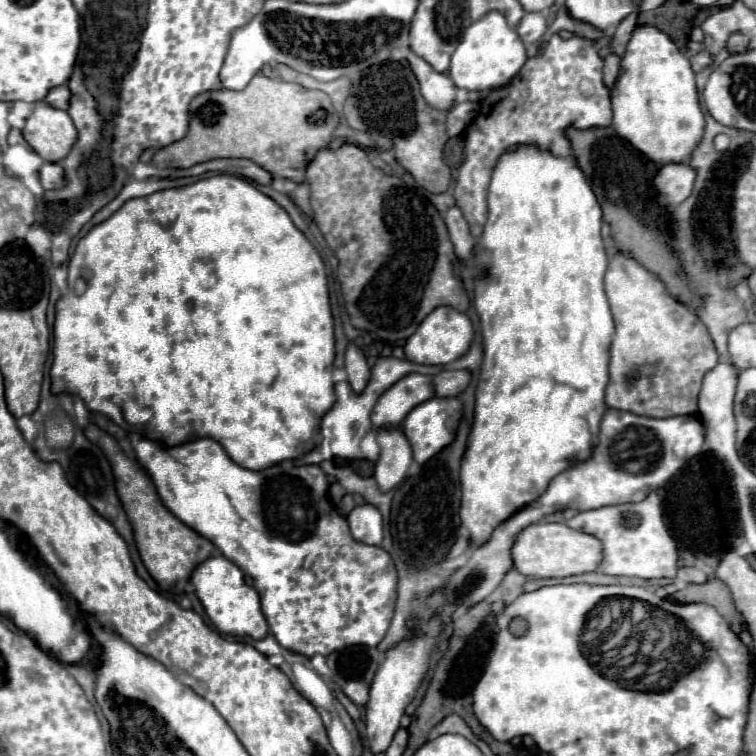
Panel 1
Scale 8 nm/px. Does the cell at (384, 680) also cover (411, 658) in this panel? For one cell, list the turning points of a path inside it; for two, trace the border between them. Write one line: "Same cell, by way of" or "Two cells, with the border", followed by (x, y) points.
Same cell, by way of (398, 667)

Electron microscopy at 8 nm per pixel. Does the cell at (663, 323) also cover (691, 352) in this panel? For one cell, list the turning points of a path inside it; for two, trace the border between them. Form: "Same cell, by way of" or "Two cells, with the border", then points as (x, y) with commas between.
Same cell, by way of (686, 352)

